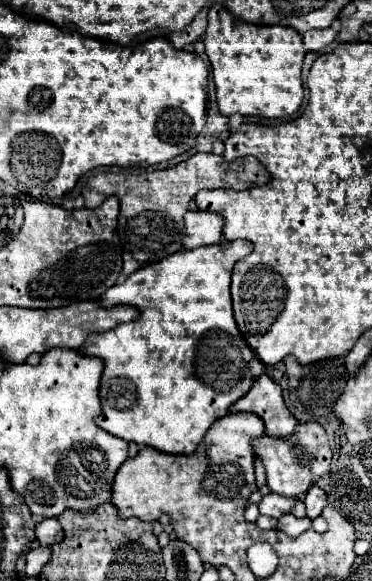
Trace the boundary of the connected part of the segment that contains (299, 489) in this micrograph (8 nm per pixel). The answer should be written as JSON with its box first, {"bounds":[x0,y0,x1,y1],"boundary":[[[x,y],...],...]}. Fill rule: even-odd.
{"bounds":[252,423,332,499],"boundary":[[[300,423],[296,431],[286,439],[274,439],[268,435],[258,437],[252,441],[252,447],[256,457],[260,457],[266,467],[266,485],[270,487],[270,491],[282,497],[300,499],[310,489],[310,485],[318,481],[320,475],[330,471],[332,451],[326,431],[320,423]]]}

